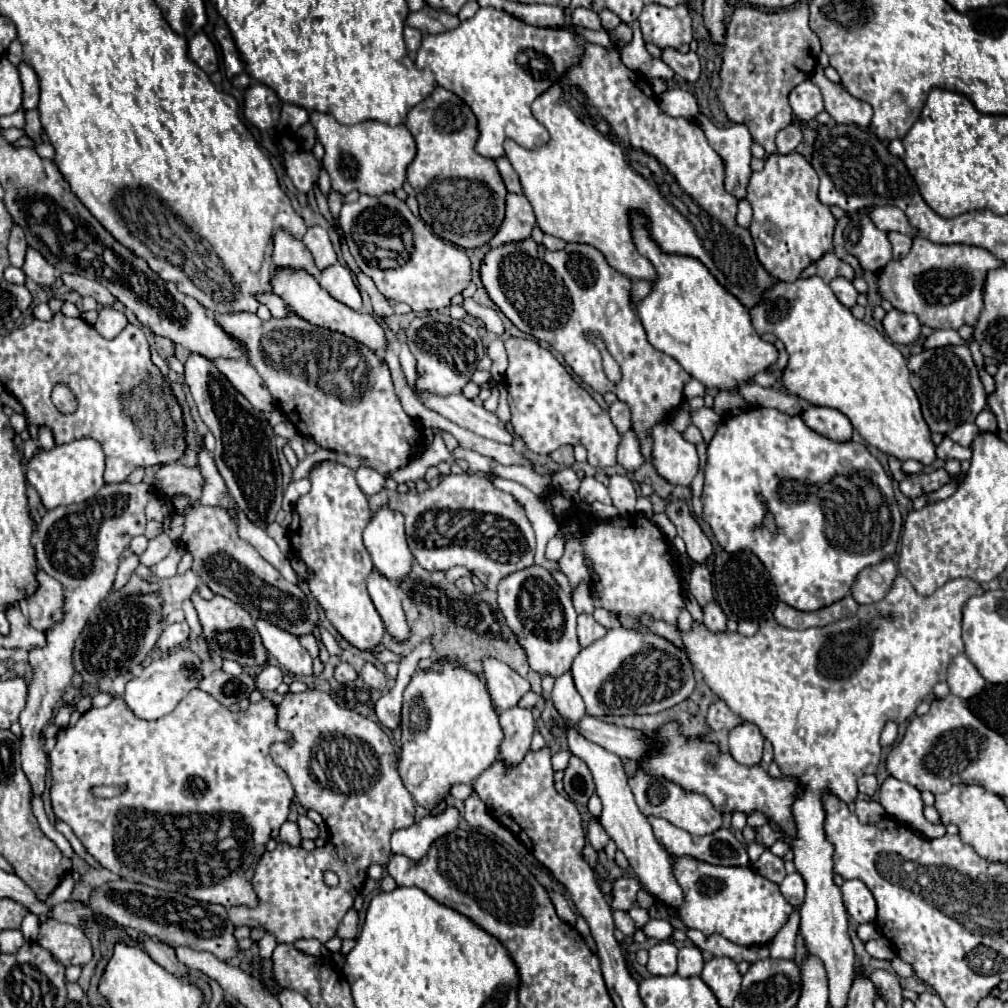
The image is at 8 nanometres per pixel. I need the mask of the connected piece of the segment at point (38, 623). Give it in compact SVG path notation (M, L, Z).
M43 570L35 572L35 580L39 584L37 590L33 592L33 596L19 600L19 608L29 618L33 628L45 632L53 624L53 620L61 620L63 592L61 592L61 584Z

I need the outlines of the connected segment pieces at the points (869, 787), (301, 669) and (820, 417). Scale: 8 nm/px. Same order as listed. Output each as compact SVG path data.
M873 774L861 776L857 784L859 784L859 792L863 792L863 794L869 794L869 796L875 796L875 792L877 792L879 788L877 778L876 776L873 776Z
M255 620L255 628L263 638L263 646L267 652L289 672L293 674L311 674L311 656L309 652L299 644L299 638L279 630L277 626L265 622L265 620Z
M811 406L801 414L805 424L817 434L833 440L833 442L849 442L853 436L853 426L845 414L835 408Z

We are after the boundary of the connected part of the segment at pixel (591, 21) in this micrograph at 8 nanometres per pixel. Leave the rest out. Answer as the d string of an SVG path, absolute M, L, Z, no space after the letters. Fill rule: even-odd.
M577 8L571 16L571 22L577 26L583 26L583 28L589 28L589 30L603 30L599 14L593 10L587 10L587 8Z

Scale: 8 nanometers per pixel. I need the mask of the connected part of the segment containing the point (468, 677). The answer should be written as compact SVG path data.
M441 658L429 670L417 670L403 694L399 774L417 804L431 810L453 784L471 784L497 760L503 732L481 672Z

